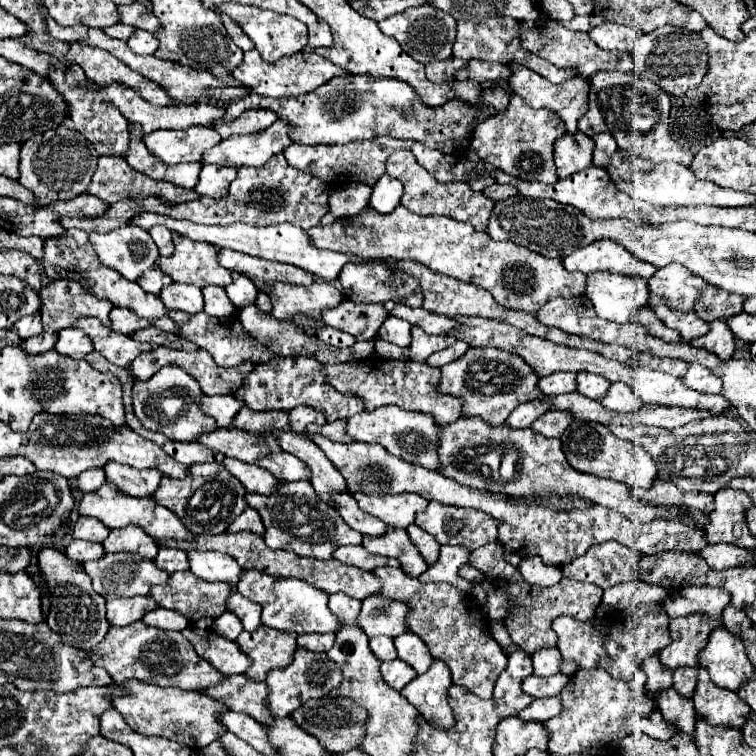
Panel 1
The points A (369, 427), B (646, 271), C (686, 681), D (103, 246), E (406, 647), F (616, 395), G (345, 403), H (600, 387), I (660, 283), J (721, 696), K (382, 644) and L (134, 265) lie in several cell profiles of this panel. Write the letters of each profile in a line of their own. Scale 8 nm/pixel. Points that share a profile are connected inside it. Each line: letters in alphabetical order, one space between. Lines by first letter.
A
B
C
D L
E
F
G
H
I
J
K

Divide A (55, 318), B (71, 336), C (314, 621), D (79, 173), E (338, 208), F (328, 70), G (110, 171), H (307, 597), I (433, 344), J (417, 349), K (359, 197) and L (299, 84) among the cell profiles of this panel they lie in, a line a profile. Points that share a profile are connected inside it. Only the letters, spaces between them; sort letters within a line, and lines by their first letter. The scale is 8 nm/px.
A
B
C H
D
E K
F L
G
I J

